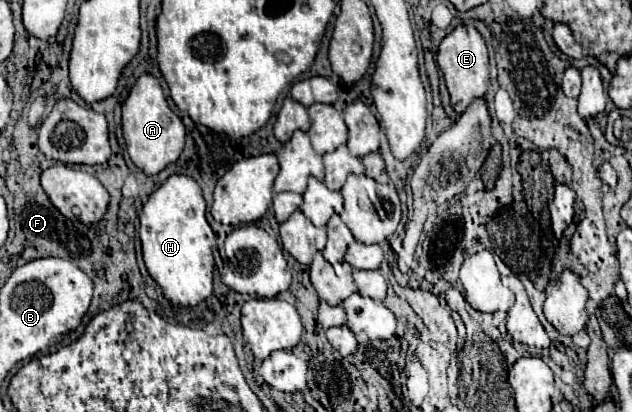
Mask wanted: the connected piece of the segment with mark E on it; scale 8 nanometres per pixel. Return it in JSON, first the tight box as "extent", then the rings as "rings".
{"extent":[437,24,489,114],"rings":[[[459,24],[453,32],[449,32],[439,44],[437,64],[443,72],[447,90],[451,94],[451,104],[457,114],[461,114],[475,98],[485,96],[489,86],[489,56],[487,56],[485,40],[477,28]]]}

